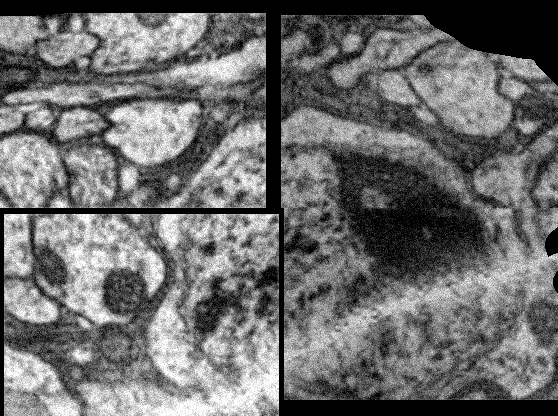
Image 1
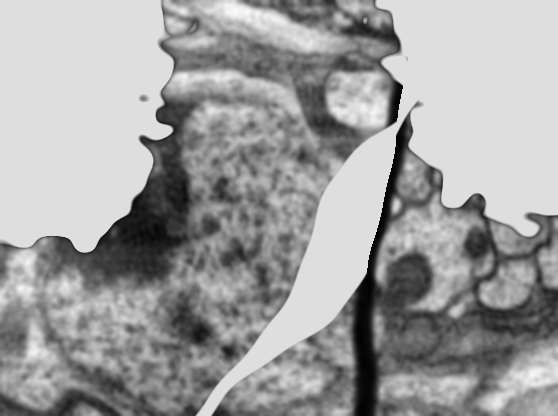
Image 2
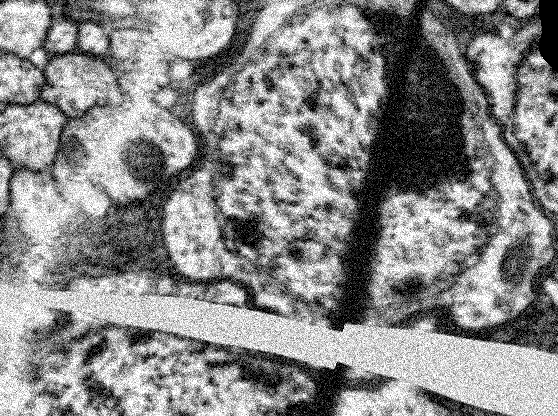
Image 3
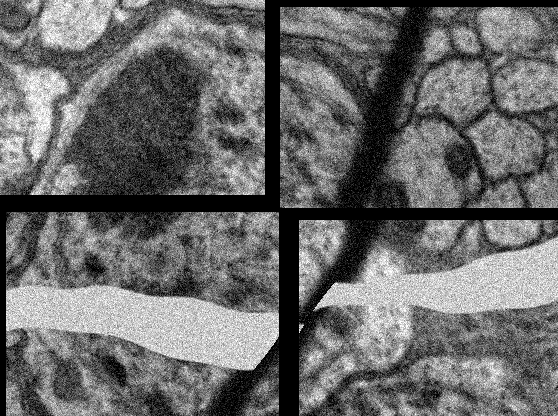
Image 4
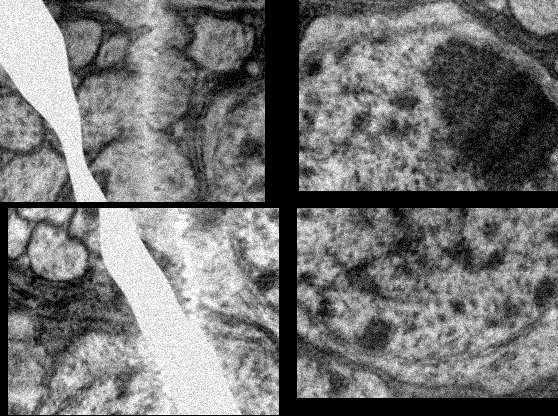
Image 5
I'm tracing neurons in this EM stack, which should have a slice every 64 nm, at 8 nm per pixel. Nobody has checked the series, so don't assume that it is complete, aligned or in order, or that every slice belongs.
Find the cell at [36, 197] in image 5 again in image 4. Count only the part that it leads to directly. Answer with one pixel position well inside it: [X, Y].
[506, 145]

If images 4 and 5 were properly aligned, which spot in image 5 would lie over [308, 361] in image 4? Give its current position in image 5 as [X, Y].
[312, 295]

